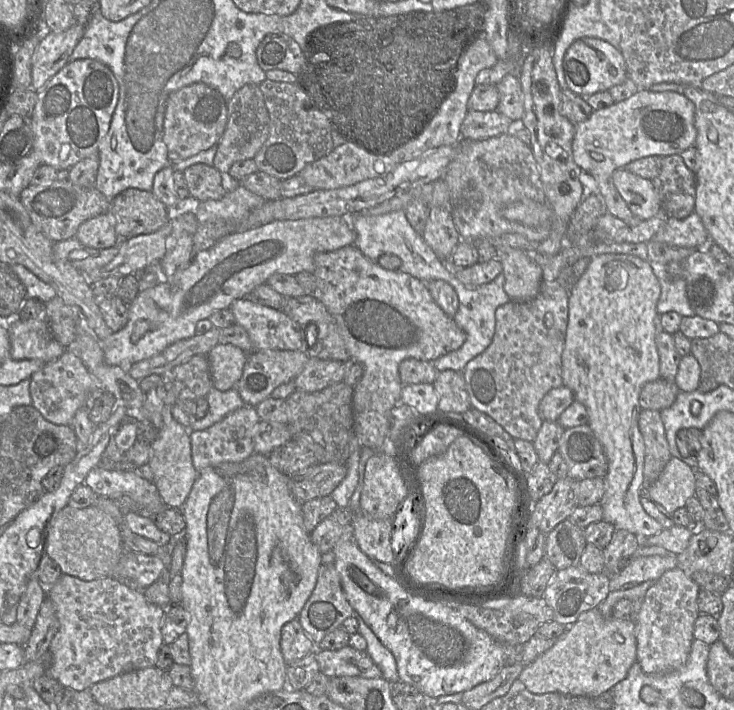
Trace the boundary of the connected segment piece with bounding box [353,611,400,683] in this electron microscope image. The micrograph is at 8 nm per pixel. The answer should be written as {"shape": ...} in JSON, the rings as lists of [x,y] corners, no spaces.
{"shape":[[[354,611],[353,616],[358,620],[359,633],[367,642],[366,652],[381,670],[382,677],[389,683],[400,681],[397,672],[396,660],[391,651],[380,642],[377,636],[356,611]]]}

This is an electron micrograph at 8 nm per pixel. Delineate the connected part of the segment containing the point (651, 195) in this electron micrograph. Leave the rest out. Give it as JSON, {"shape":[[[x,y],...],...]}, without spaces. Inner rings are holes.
{"shape":[[[625,168],[616,169],[612,178],[615,188],[635,218],[646,220],[662,215],[660,198],[652,180],[633,174]]]}

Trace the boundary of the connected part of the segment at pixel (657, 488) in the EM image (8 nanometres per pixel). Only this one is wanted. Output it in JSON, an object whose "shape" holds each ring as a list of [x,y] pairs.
{"shape":[[[672,456],[647,491],[656,502],[673,513],[685,507],[687,500],[695,496],[696,479],[693,469],[681,459]]]}

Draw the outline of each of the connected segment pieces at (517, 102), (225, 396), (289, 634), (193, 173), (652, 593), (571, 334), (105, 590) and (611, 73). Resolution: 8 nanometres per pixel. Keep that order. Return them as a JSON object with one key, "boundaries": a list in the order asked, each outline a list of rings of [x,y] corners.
{"boundaries":[[[[508,73],[496,84],[496,87],[500,96],[496,110],[512,121],[522,119],[524,115],[524,99],[518,75]]],[[[213,386],[205,398],[208,402],[208,412],[203,418],[191,423],[192,431],[207,429],[229,413],[246,405],[236,388],[220,391]]],[[[294,619],[282,627],[280,647],[287,665],[316,650],[316,645],[306,634],[298,619]]],[[[194,164],[186,168],[183,174],[190,195],[181,202],[187,207],[198,202],[221,199],[227,193],[221,183],[221,173],[214,166]]],[[[683,570],[666,571],[646,592],[634,615],[637,662],[647,674],[666,674],[687,661],[694,640],[694,623],[700,615],[697,607],[699,586]]],[[[606,253],[592,257],[569,294],[568,324],[562,352],[563,385],[574,393],[575,400],[586,407],[588,425],[601,443],[608,461],[605,492],[600,501],[603,520],[612,524],[615,530],[624,529],[647,537],[664,529],[640,503],[645,444],[639,430],[639,413],[642,410],[639,396],[644,384],[660,378],[660,359],[655,342],[660,329],[660,315],[656,309],[660,294],[656,267],[649,261],[630,254]]],[[[63,573],[52,586],[46,588],[47,598],[54,603],[59,620],[59,630],[48,649],[51,654],[48,675],[64,688],[89,690],[92,685],[120,674],[156,666],[159,650],[164,644],[161,624],[166,609],[147,601],[144,591],[132,590],[110,576],[83,581]]],[[[592,37],[580,38],[571,44],[563,58],[563,72],[568,89],[582,97],[608,91],[627,79],[625,60],[619,49]]]]}

